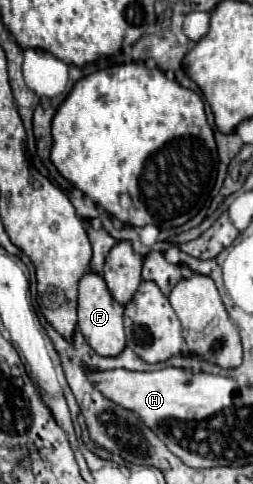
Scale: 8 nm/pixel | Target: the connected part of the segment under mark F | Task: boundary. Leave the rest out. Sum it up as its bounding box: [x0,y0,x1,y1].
[79,273,125,357]

